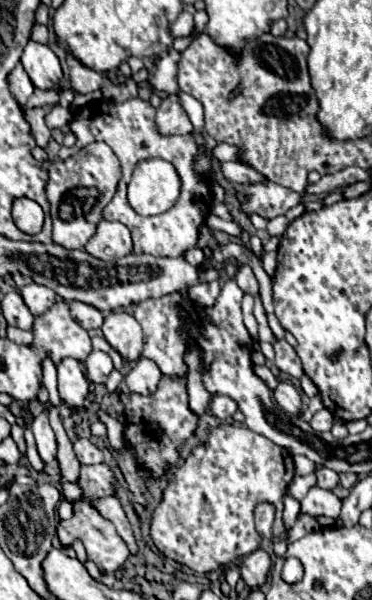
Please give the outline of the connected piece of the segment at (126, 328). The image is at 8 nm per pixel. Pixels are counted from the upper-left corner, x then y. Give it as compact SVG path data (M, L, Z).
M110 312L104 318L102 334L108 344L120 352L130 362L138 360L142 354L142 328L136 318L128 312Z

